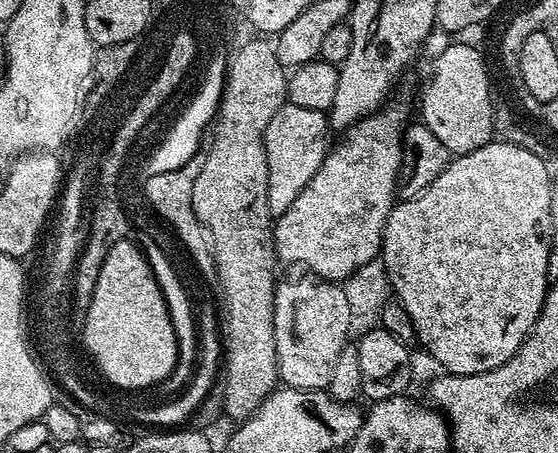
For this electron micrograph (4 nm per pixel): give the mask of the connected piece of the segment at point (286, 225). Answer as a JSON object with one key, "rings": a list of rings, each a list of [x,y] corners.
{"rings":[[[387,104],[381,111],[357,121],[341,134],[338,142],[329,146],[320,171],[308,179],[308,187],[296,195],[296,203],[288,211],[277,214],[274,221],[274,252],[277,260],[307,265],[323,281],[342,283],[358,272],[361,265],[375,260],[382,251],[382,232],[388,215],[394,210],[400,189],[402,167],[402,135],[411,120],[402,105]]]}

